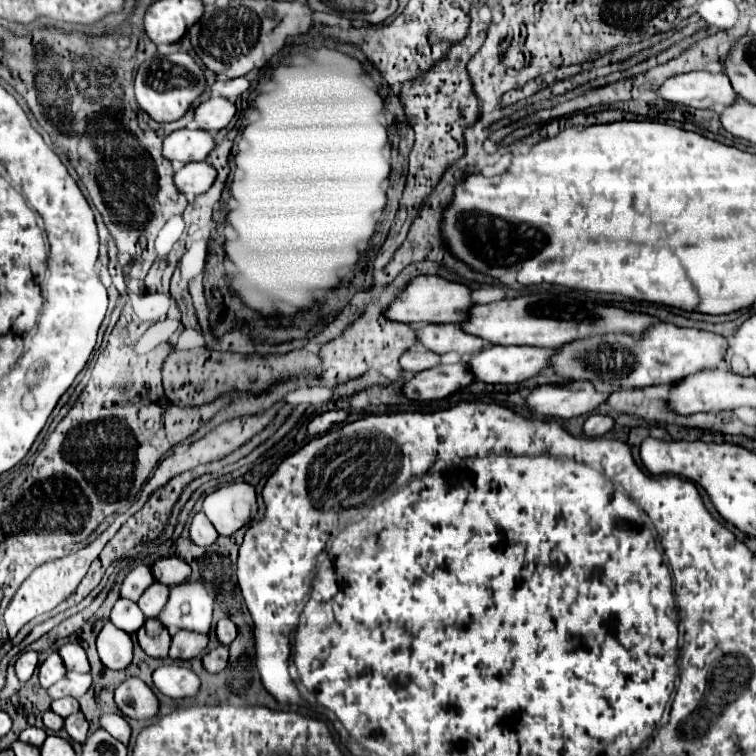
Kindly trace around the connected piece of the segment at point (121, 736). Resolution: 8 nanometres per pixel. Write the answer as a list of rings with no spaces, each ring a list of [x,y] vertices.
[[[104,713],[104,715],[100,715],[100,727],[106,729],[112,737],[116,737],[118,741],[122,741],[124,745],[130,739],[130,725],[126,723],[126,719],[122,715],[116,715],[116,713]]]

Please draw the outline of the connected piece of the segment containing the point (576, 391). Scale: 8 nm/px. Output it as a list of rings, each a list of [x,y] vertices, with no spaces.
[[[568,381],[562,385],[540,385],[526,397],[530,415],[536,417],[578,417],[594,411],[608,393],[596,393],[592,383]]]

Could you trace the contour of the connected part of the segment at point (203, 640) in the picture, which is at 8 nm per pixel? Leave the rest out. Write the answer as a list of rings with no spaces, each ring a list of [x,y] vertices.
[[[180,629],[180,631],[172,637],[170,657],[172,657],[172,659],[192,659],[192,657],[196,657],[196,655],[202,655],[204,649],[206,649],[206,645],[208,645],[208,635]]]

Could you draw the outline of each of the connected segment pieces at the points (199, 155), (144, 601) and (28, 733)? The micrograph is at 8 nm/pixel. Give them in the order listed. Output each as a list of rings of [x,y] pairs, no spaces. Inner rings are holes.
[[[184,127],[170,133],[164,139],[162,155],[170,163],[184,165],[192,161],[204,161],[212,149],[214,149],[214,139],[210,133],[194,127]]]
[[[154,581],[154,583],[144,591],[144,595],[140,597],[138,607],[142,609],[142,613],[144,613],[146,617],[156,619],[158,613],[162,611],[162,607],[166,605],[166,601],[168,601],[168,587],[162,585],[162,583],[158,583],[158,581]]]
[[[28,727],[28,729],[24,729],[20,733],[20,741],[30,743],[30,745],[36,745],[36,747],[40,747],[44,743],[44,739],[46,739],[46,731],[42,731],[38,727]]]

